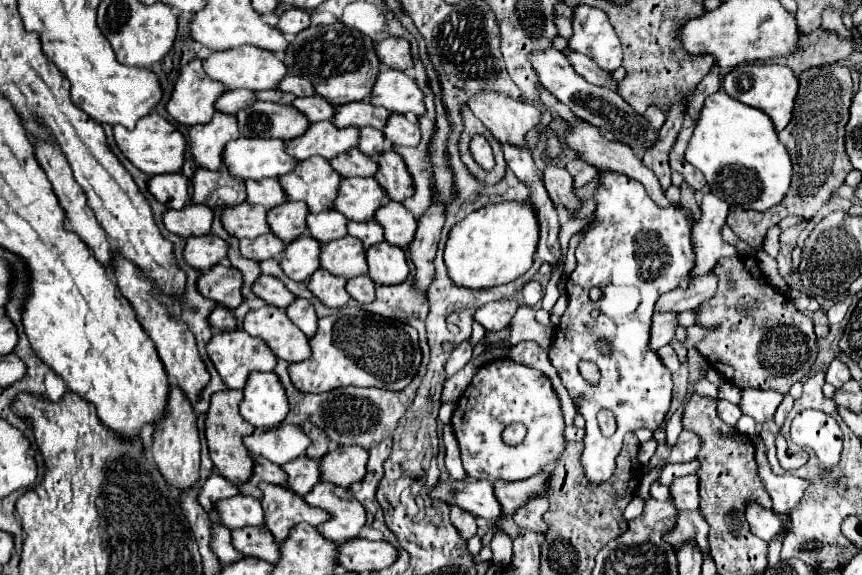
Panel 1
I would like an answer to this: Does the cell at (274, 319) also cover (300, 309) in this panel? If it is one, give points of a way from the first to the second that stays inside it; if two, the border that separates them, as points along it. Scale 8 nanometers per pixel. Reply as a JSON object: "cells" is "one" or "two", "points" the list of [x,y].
{"cells":"two","points":[[286,309],[287,316],[291,319],[291,322],[293,324],[296,324],[296,327],[299,327],[303,331],[303,334],[310,339]]}

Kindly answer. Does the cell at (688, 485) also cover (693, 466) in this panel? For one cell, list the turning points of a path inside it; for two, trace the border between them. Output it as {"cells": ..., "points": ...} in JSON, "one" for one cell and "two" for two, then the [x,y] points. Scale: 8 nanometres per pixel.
{"cells":"two","points":[[669,487],[674,482],[675,479],[681,478],[683,476],[690,476],[697,473]]}

